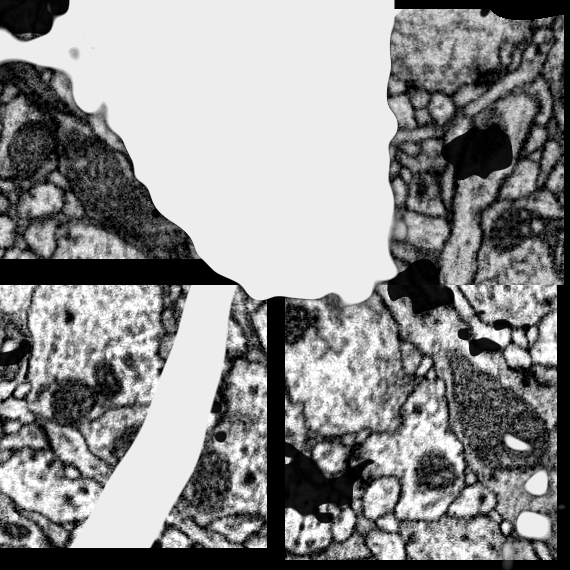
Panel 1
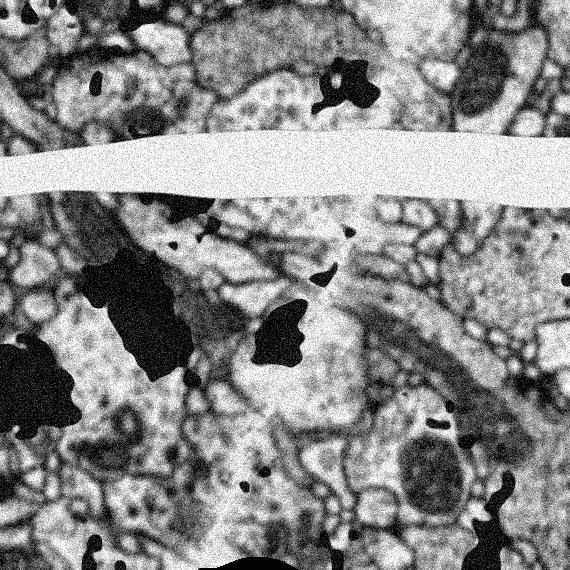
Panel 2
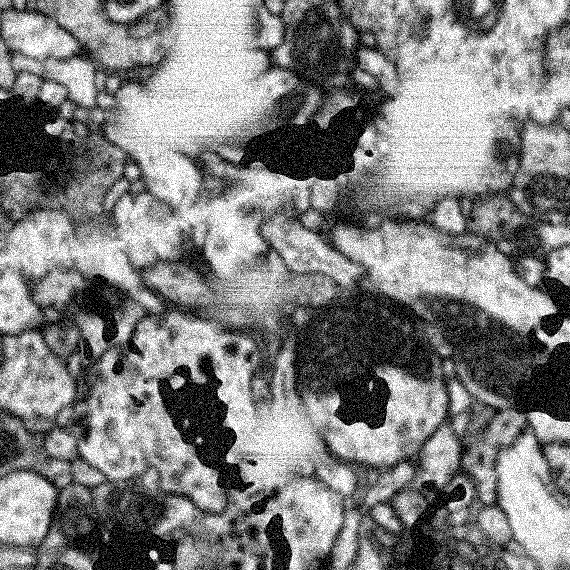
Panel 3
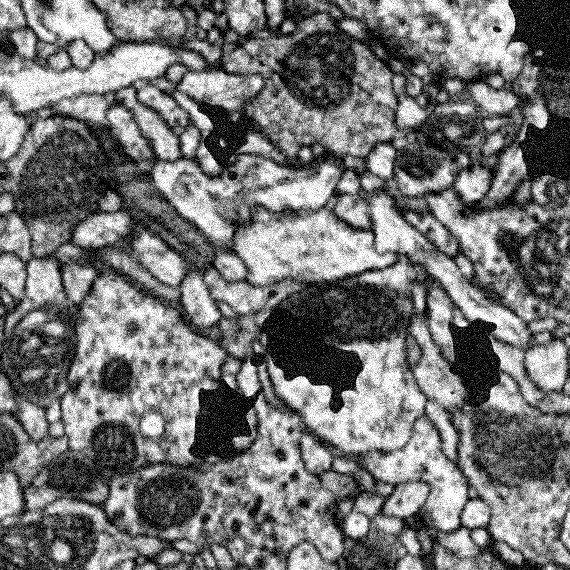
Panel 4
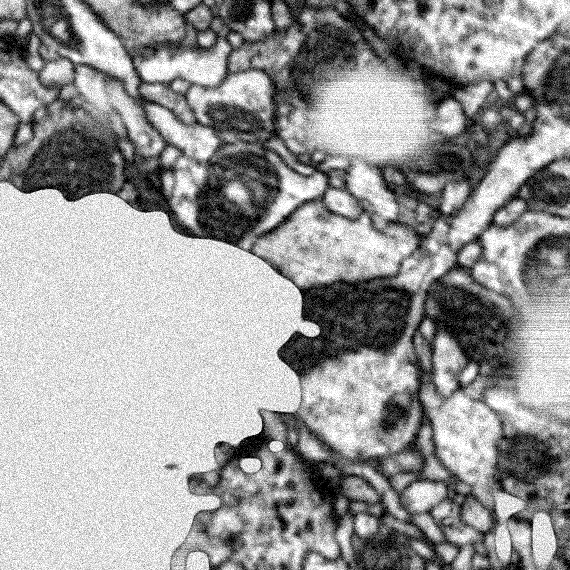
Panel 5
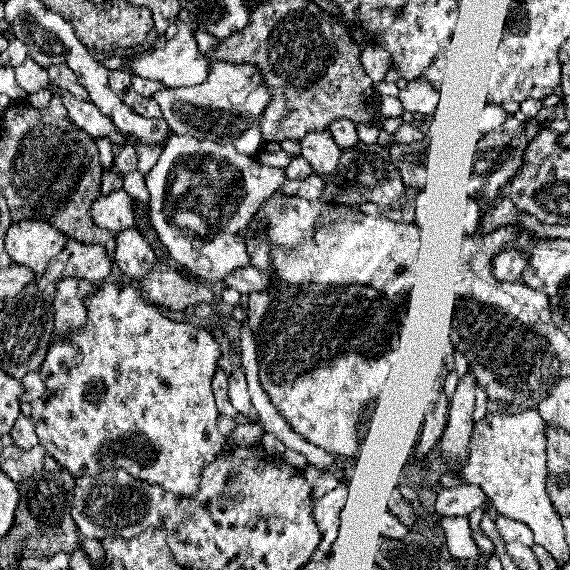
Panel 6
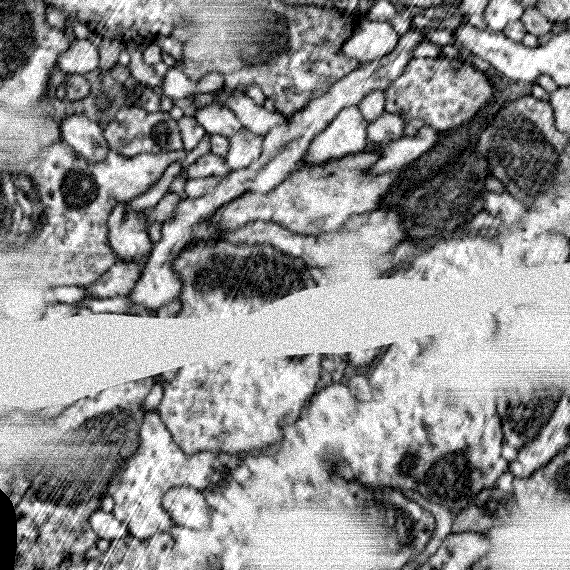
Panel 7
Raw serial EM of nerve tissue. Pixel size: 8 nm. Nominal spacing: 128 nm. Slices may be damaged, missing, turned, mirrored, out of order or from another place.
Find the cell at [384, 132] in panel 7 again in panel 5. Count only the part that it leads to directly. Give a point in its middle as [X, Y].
[148, 143]

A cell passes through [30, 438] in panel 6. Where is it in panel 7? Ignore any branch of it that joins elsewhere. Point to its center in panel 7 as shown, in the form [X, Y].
[555, 435]

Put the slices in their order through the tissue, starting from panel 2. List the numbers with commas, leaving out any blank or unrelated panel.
2, 1, 7, 4, 5, 6, 3

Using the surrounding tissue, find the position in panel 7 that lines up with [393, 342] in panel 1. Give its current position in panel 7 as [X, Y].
[200, 304]

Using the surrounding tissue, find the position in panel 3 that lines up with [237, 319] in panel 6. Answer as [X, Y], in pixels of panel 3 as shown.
[272, 321]

